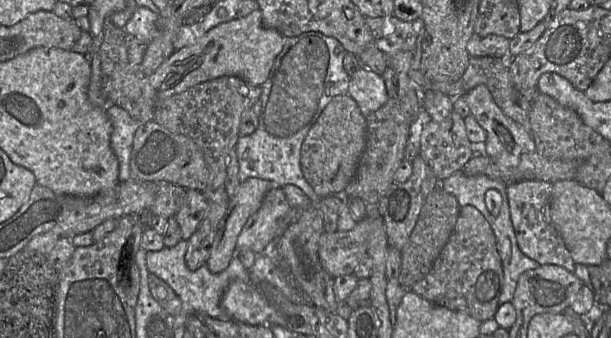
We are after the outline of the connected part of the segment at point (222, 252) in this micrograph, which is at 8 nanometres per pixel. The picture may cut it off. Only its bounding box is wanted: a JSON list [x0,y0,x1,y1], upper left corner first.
[206,178,277,273]

